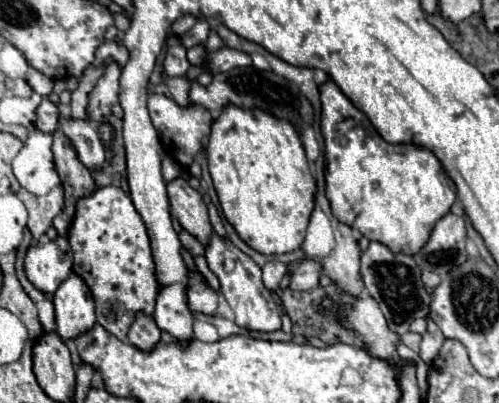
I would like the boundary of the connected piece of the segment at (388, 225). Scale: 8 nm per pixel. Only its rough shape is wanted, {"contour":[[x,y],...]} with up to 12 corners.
{"contour":[[320,92],[334,218],[418,252],[456,200],[428,148]]}

